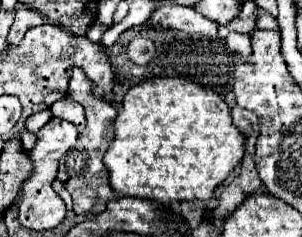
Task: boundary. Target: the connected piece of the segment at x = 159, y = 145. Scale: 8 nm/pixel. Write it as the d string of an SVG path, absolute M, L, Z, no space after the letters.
M156 78L132 86L122 100L114 132L116 138L104 154L114 192L120 196L154 200L164 206L182 200L210 200L216 186L220 186L240 164L246 146L246 136L232 124L230 106L220 94L184 78Z

